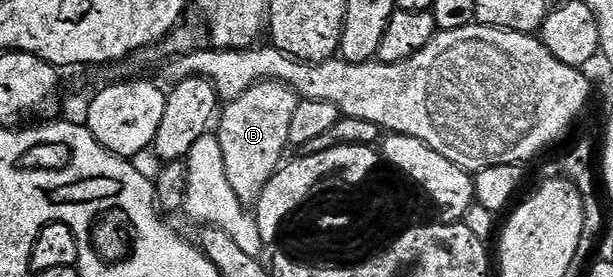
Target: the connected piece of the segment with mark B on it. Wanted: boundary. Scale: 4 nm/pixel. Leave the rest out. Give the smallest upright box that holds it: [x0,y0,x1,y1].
[218,81,297,207]

